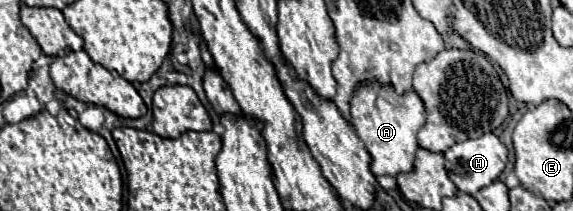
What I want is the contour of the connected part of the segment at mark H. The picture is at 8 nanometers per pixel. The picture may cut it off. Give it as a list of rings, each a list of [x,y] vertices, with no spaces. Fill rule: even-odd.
[[[485,133],[477,139],[455,143],[443,155],[445,155],[445,169],[451,181],[457,185],[459,191],[465,191],[465,193],[477,193],[479,189],[497,181],[497,177],[501,175],[507,163],[507,147],[493,133]]]

